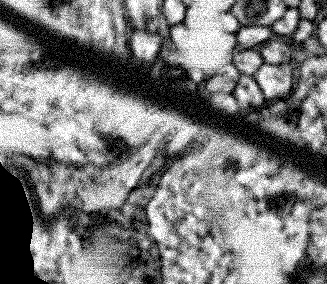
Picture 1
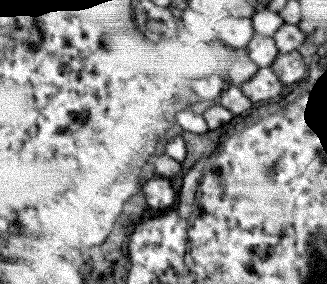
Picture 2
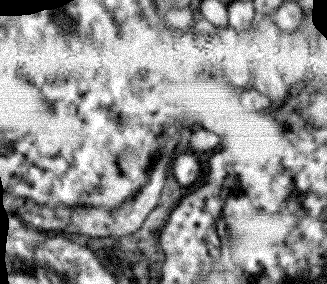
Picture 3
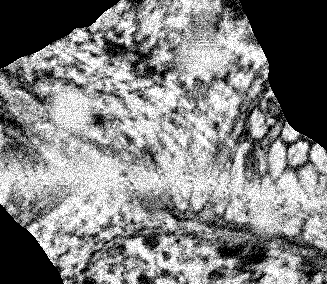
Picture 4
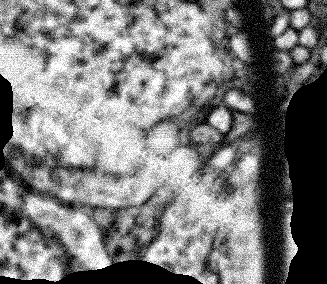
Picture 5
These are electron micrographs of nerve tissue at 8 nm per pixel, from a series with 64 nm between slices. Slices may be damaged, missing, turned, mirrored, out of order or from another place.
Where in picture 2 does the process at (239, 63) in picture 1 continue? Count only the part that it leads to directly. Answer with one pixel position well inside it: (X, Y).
(263, 50)

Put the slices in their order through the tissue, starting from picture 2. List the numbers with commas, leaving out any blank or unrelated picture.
2, 5, 3, 4, 1

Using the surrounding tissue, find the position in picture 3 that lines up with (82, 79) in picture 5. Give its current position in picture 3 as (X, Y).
(88, 124)

